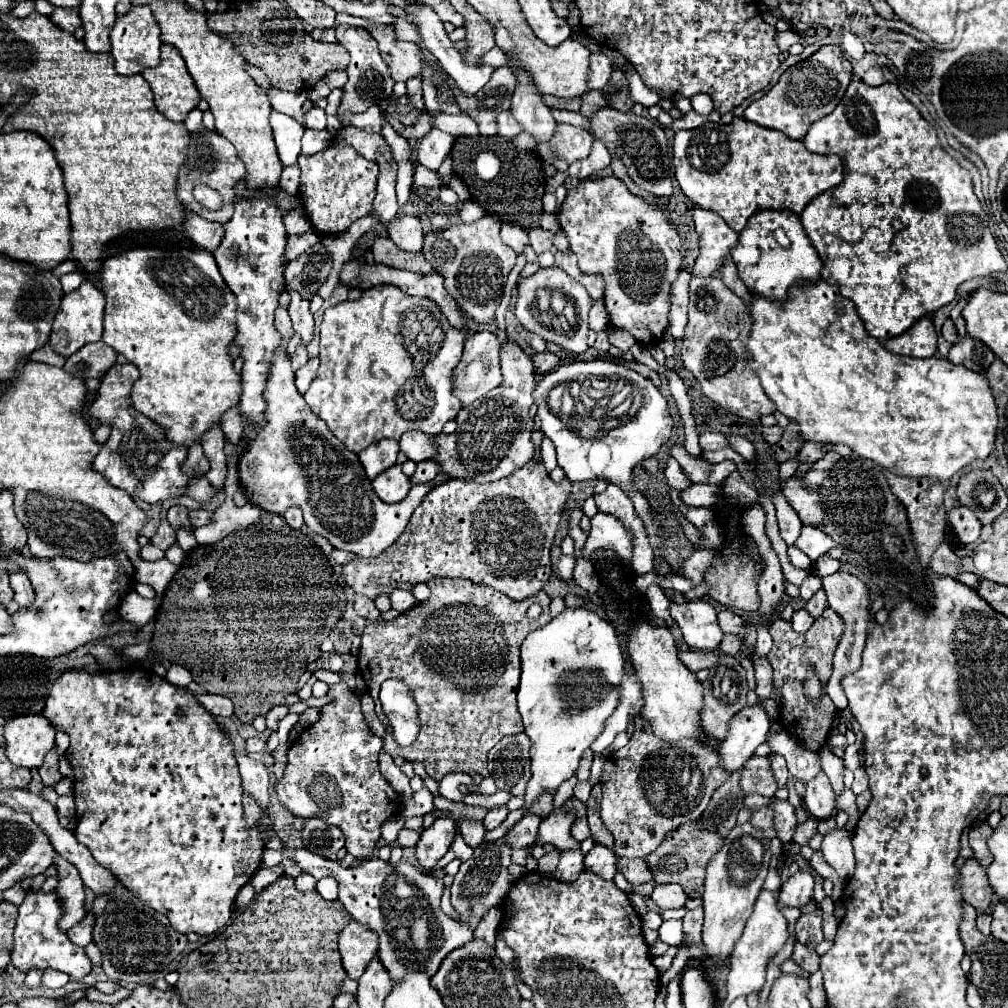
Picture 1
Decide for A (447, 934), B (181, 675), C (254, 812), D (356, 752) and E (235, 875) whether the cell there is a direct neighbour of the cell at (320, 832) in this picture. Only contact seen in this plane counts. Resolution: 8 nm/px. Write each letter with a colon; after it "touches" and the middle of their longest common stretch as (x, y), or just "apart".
A: touches (314, 853)
B: apart
C: apart
D: touches (332, 825)
E: apart

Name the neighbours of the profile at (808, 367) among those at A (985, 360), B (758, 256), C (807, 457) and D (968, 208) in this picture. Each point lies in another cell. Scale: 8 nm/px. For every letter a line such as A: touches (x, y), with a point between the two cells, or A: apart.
A: touches (964, 366)
B: touches (788, 293)
C: touches (817, 442)
D: touches (855, 308)

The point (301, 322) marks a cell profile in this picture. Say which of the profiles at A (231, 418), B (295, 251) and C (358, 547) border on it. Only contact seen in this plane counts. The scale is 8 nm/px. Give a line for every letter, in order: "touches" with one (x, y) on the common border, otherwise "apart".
A: apart
B: apart
C: touches (290, 319)

